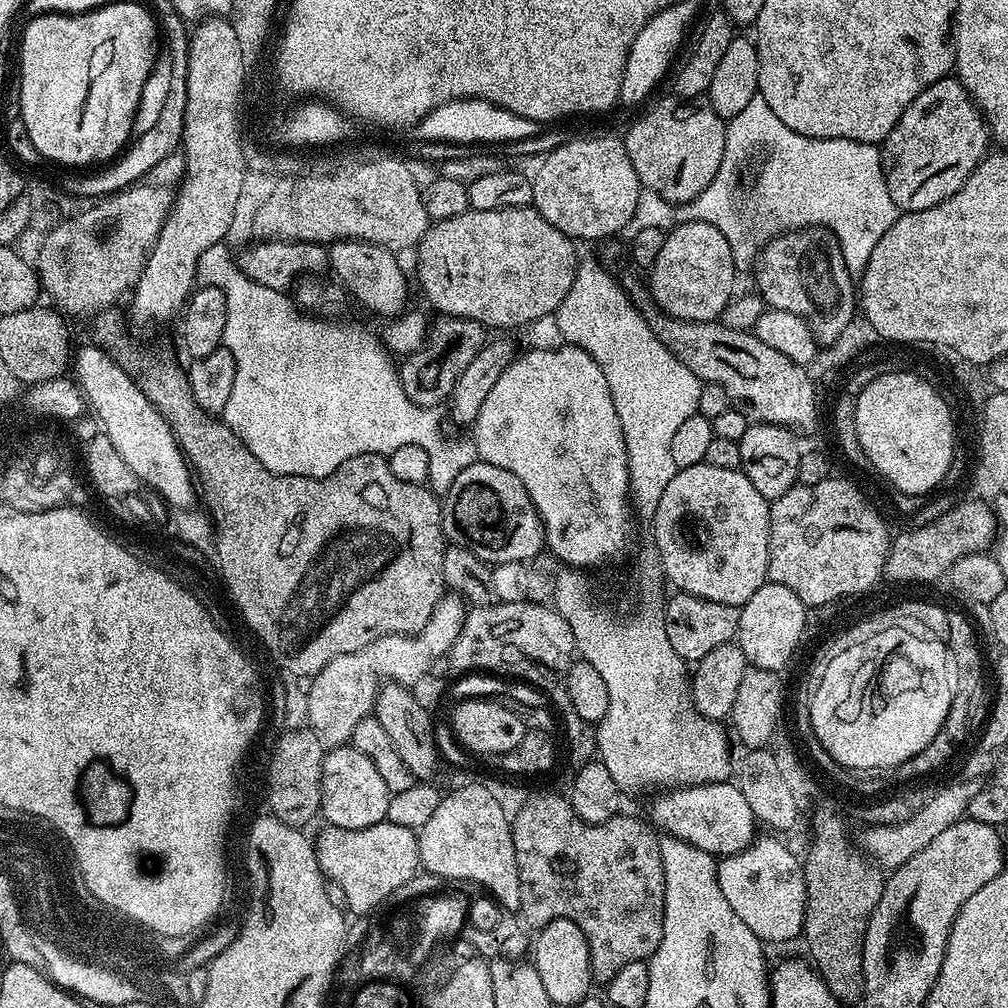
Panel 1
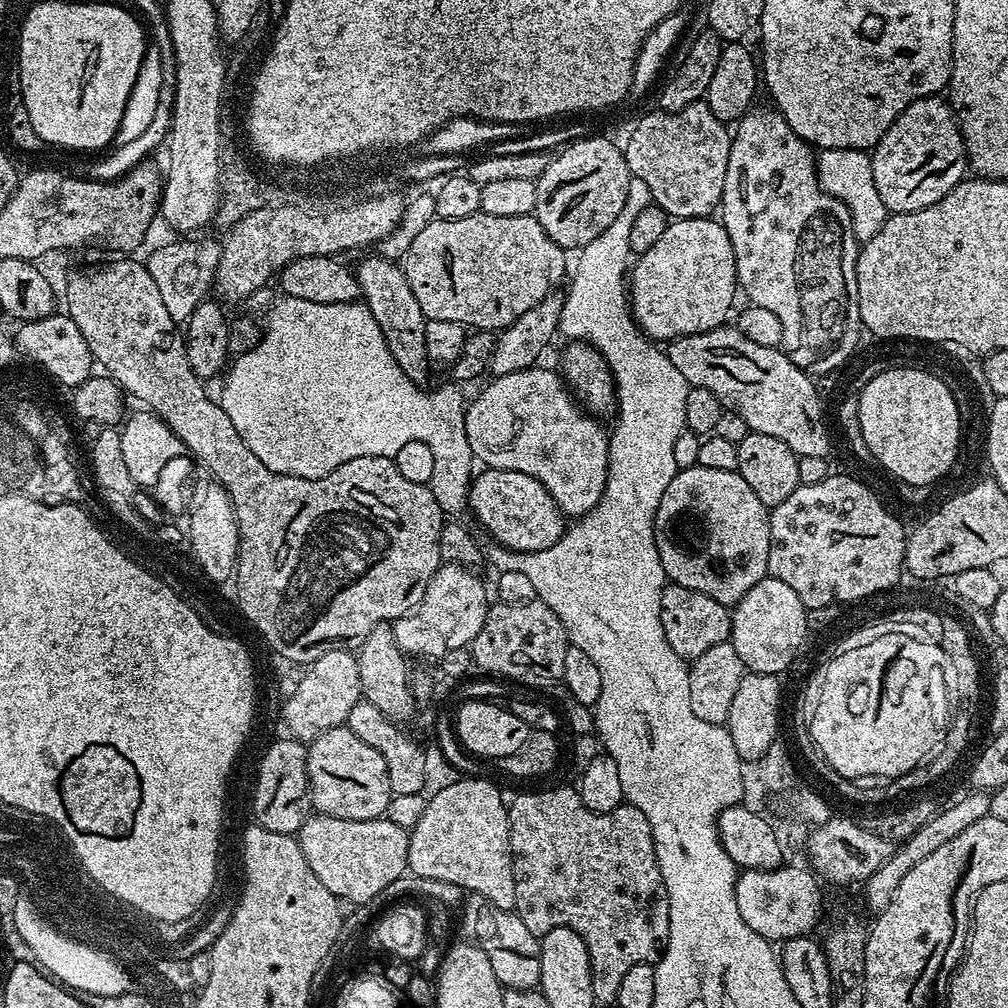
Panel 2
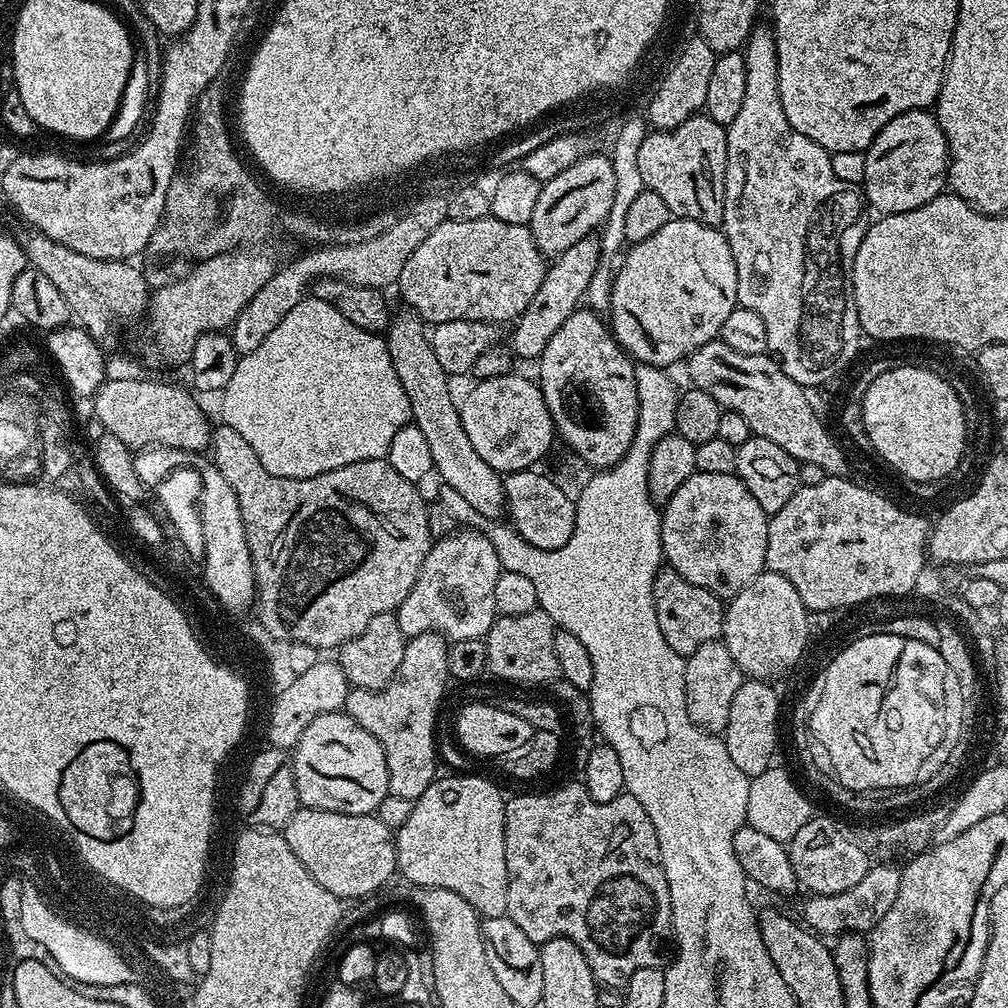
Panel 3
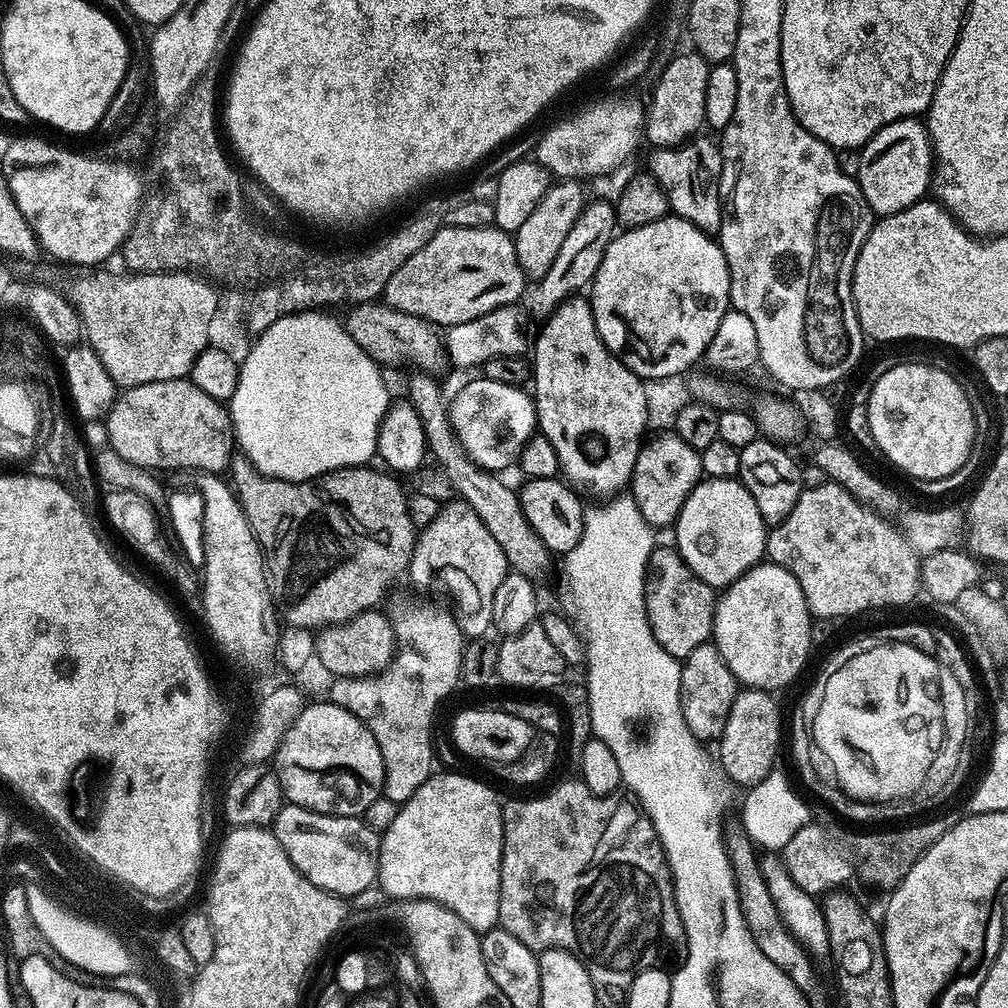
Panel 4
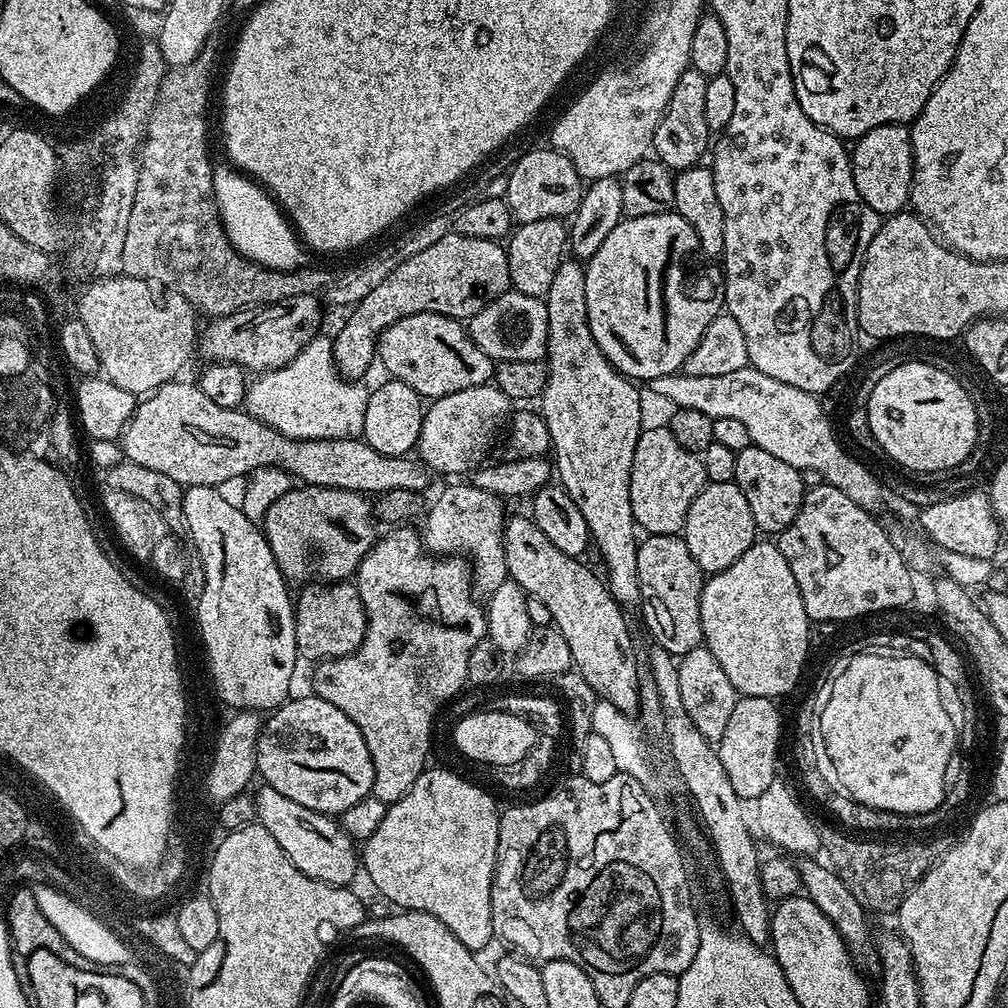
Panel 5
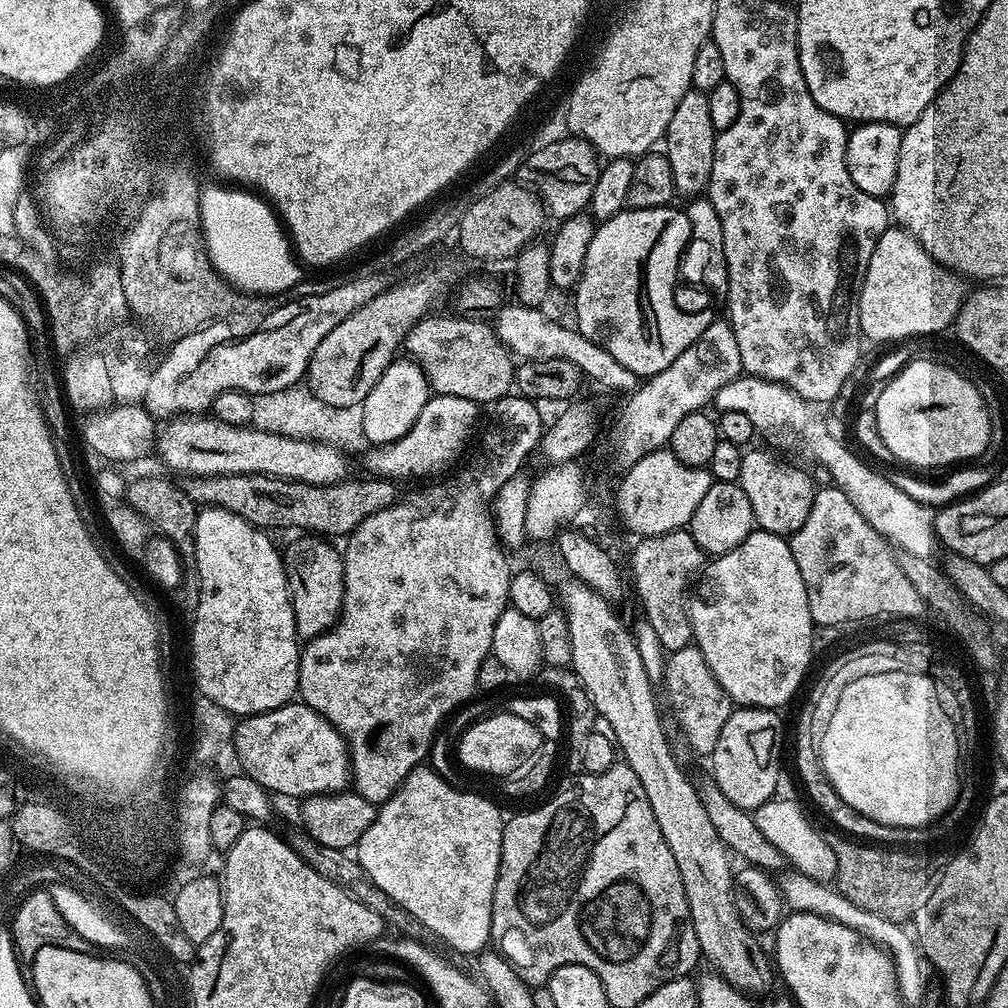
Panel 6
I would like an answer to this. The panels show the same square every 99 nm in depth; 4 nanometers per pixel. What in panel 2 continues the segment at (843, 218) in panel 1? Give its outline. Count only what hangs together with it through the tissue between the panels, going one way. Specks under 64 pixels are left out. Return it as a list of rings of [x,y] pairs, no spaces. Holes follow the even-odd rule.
[[[825,148],[816,156],[816,176],[820,179],[821,188],[848,208],[857,241],[874,238],[874,234],[882,230],[890,213],[878,194],[878,186],[874,186],[872,157],[867,151],[858,148]]]

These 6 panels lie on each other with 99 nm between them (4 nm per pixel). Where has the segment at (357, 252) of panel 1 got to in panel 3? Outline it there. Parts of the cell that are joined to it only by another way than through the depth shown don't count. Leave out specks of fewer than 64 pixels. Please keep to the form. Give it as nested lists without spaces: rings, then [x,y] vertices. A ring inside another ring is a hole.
[[[411,310],[403,311],[397,316],[395,313],[388,321],[388,353],[390,362],[394,362],[394,374],[398,374],[398,382],[402,382],[402,390],[406,390],[406,398],[412,407],[411,419],[418,430],[422,430],[422,438],[426,438],[430,446],[435,475],[440,475],[447,487],[458,490],[458,494],[462,494],[462,498],[466,498],[478,514],[491,520],[501,519],[506,512],[501,473],[489,466],[470,443],[470,437],[462,426],[457,401],[452,401],[452,388],[448,385],[450,376],[444,372],[434,354],[425,321]]]

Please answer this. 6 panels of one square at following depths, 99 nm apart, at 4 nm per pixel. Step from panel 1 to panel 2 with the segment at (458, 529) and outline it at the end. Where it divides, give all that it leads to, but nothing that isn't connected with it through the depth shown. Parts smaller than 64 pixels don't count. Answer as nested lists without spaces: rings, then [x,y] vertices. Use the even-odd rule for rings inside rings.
[[[485,467],[480,471],[468,485],[468,508],[495,543],[512,552],[537,552],[554,546],[563,538],[566,531],[564,512],[538,478],[505,468]]]

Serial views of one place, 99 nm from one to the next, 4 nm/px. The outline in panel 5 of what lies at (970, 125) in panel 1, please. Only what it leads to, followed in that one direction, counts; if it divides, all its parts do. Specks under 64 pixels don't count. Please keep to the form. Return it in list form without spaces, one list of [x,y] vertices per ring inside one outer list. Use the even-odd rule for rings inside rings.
[[[883,124],[874,130],[870,130],[865,136],[855,141],[856,149],[853,147],[850,152],[852,162],[852,177],[858,194],[882,218],[896,215],[905,211],[912,194],[912,133],[903,124]]]

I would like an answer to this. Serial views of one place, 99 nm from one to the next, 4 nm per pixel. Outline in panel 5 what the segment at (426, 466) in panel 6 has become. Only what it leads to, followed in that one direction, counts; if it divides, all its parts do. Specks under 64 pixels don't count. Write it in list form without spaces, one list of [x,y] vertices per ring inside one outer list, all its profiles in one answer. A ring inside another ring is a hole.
[[[491,383],[435,397],[424,413],[418,445],[419,459],[433,473],[445,472],[452,476],[448,478],[459,477],[456,476],[459,472],[471,473],[485,459],[483,456],[487,454],[500,423],[502,428],[509,419],[508,407],[510,401],[506,393]]]

